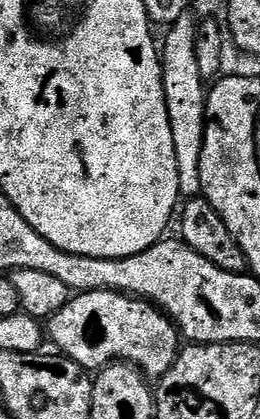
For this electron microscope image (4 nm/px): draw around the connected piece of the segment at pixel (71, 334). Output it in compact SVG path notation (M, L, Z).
M79 292L71 295L70 301L68 301L62 309L58 311L55 316L49 317L48 320L48 340L55 344L57 351L61 355L67 356L72 362L76 362L82 368L87 370L101 370L107 368L108 365L115 362L125 362L133 364L135 368L139 368L143 374L150 378L161 378L176 362L180 351L180 333L178 331L178 325L162 311L161 308L156 307L155 304L150 303L149 300L143 300L136 296L127 296L125 292Z

